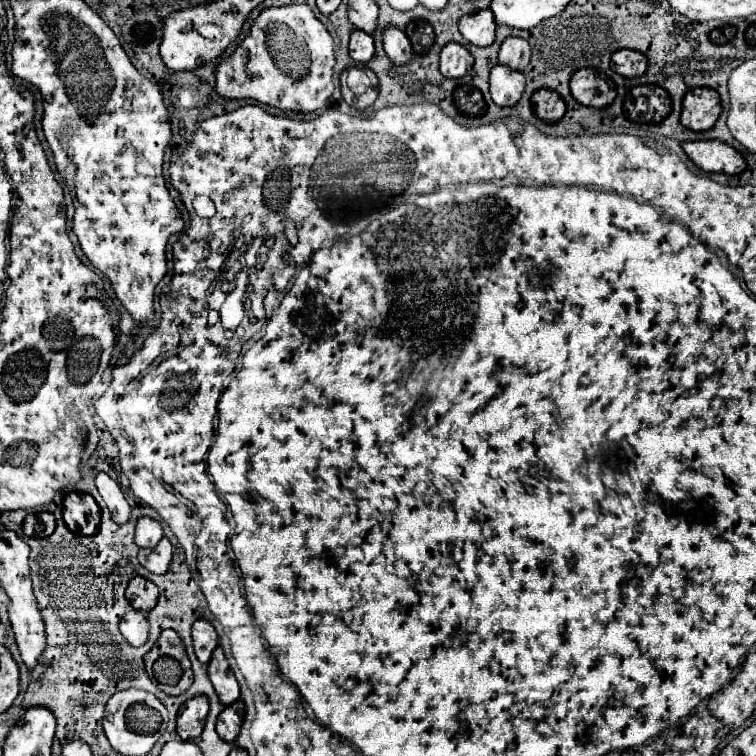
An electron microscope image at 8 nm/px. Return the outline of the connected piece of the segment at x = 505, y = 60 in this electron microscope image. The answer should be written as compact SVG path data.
M511 36L501 44L501 50L499 50L499 64L501 66L523 72L529 64L529 58L531 58L531 48L529 48L527 40Z

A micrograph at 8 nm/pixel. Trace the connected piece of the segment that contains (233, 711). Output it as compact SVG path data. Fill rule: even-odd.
M241 700L229 704L217 718L217 734L225 742L233 742L241 732L243 718L245 718L245 704Z

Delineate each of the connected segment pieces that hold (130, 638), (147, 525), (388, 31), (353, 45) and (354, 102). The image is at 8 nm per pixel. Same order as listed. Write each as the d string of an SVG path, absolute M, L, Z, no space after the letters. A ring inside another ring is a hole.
M129 610L123 616L123 620L119 624L119 630L131 646L143 646L147 642L149 626L147 626L147 618L139 610Z
M143 516L137 520L137 530L135 530L135 544L139 548L155 548L159 540L163 538L161 524L149 516Z
M395 26L385 28L383 46L385 46L385 52L387 52L389 60L395 66L405 66L413 58L413 48L411 48L409 38Z
M353 30L351 42L349 42L349 54L357 64L367 64L375 54L373 36L367 32L361 32L361 30Z
M367 70L367 74L369 74L369 78L371 78L371 88L369 88L365 94L359 94L359 96L349 90L345 72L341 74L341 94L343 94L345 102L347 102L349 106L357 108L357 110L365 110L365 108L369 108L369 106L377 100L377 76L375 76L371 70Z

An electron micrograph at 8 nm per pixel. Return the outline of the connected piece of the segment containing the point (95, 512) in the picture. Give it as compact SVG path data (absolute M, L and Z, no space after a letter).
M73 492L63 502L63 520L73 534L93 536L99 532L101 512L93 496Z

